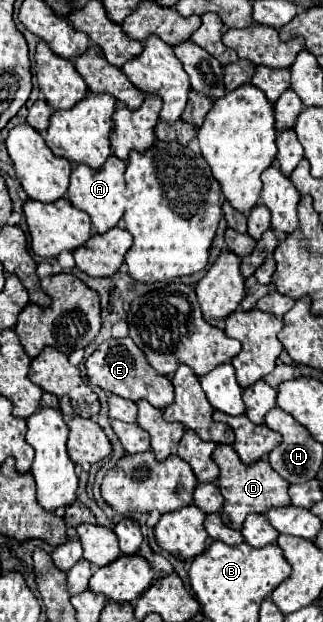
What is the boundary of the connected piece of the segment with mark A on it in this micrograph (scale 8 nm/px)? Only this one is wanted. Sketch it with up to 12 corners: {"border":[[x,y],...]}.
{"border":[[125,161],[101,169],[79,163],[67,199],[91,217],[95,233],[123,217]]}

